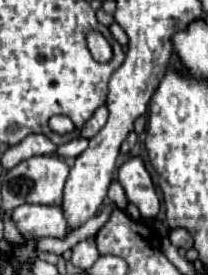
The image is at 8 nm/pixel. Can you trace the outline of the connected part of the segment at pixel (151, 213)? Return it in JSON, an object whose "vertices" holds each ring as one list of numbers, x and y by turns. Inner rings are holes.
{"vertices":[[130,158,124,162,118,170,118,182,124,188,128,202,138,206,142,218,154,222,160,212,160,202,142,158]]}

